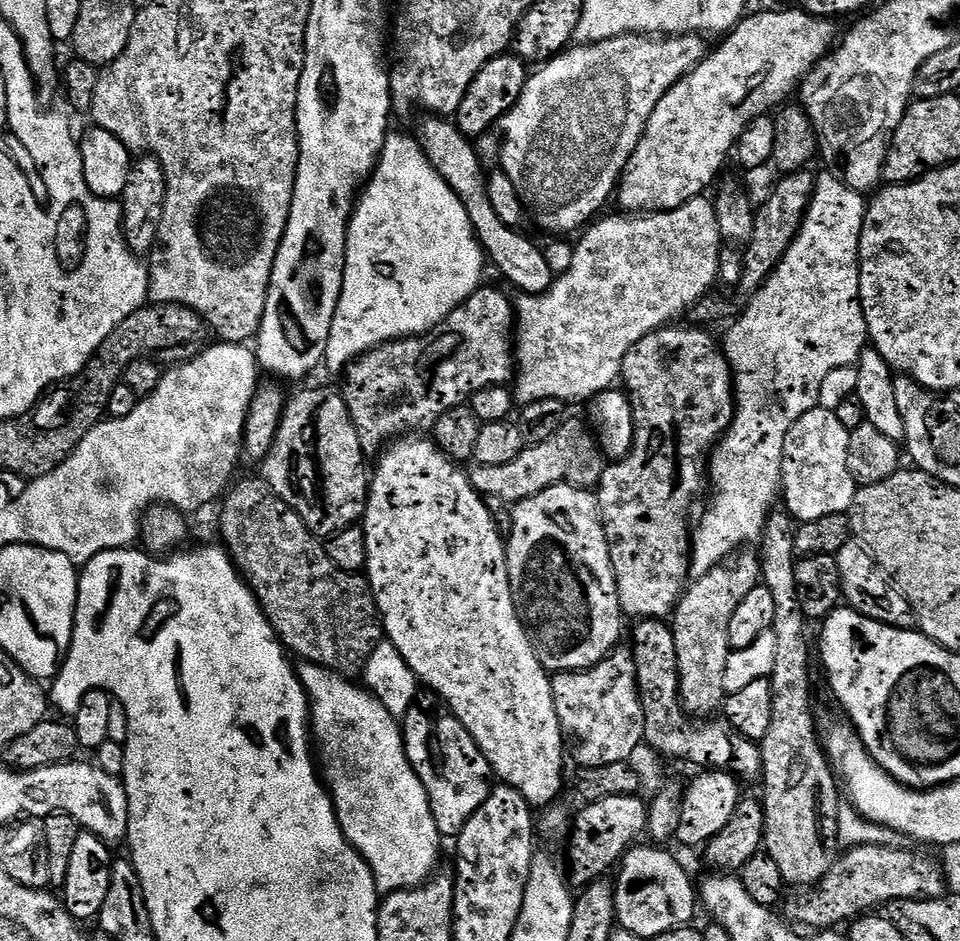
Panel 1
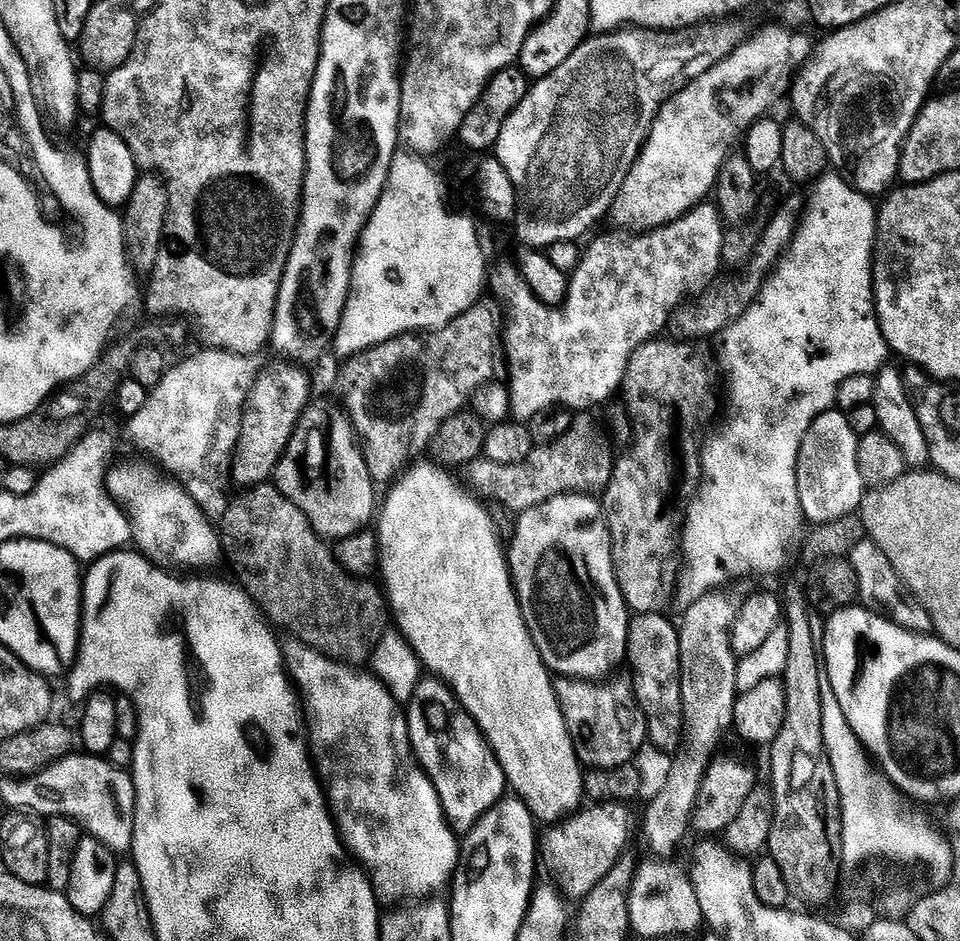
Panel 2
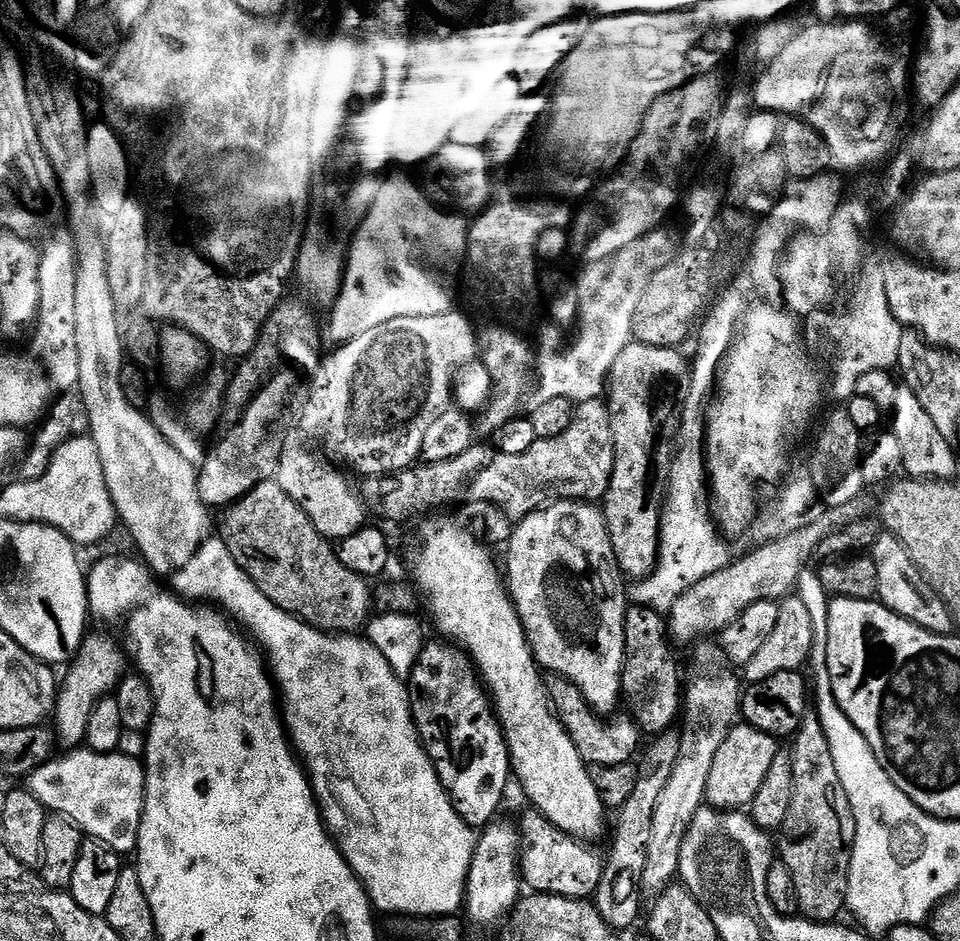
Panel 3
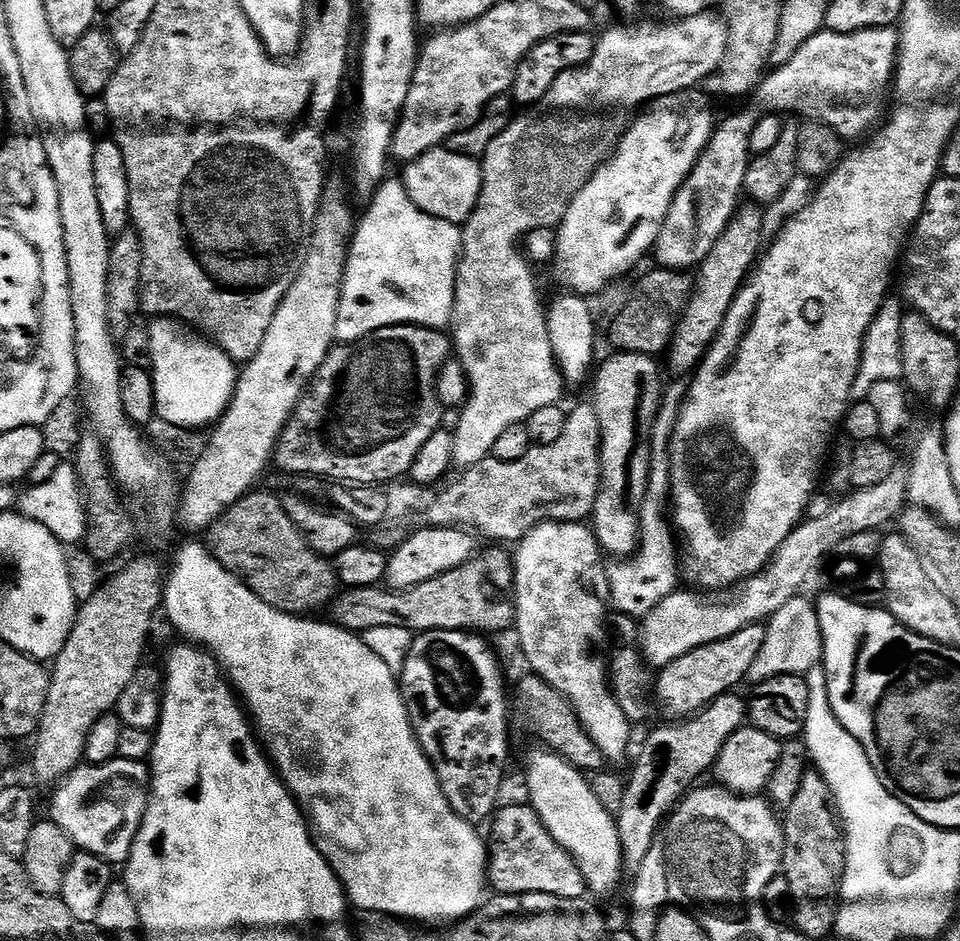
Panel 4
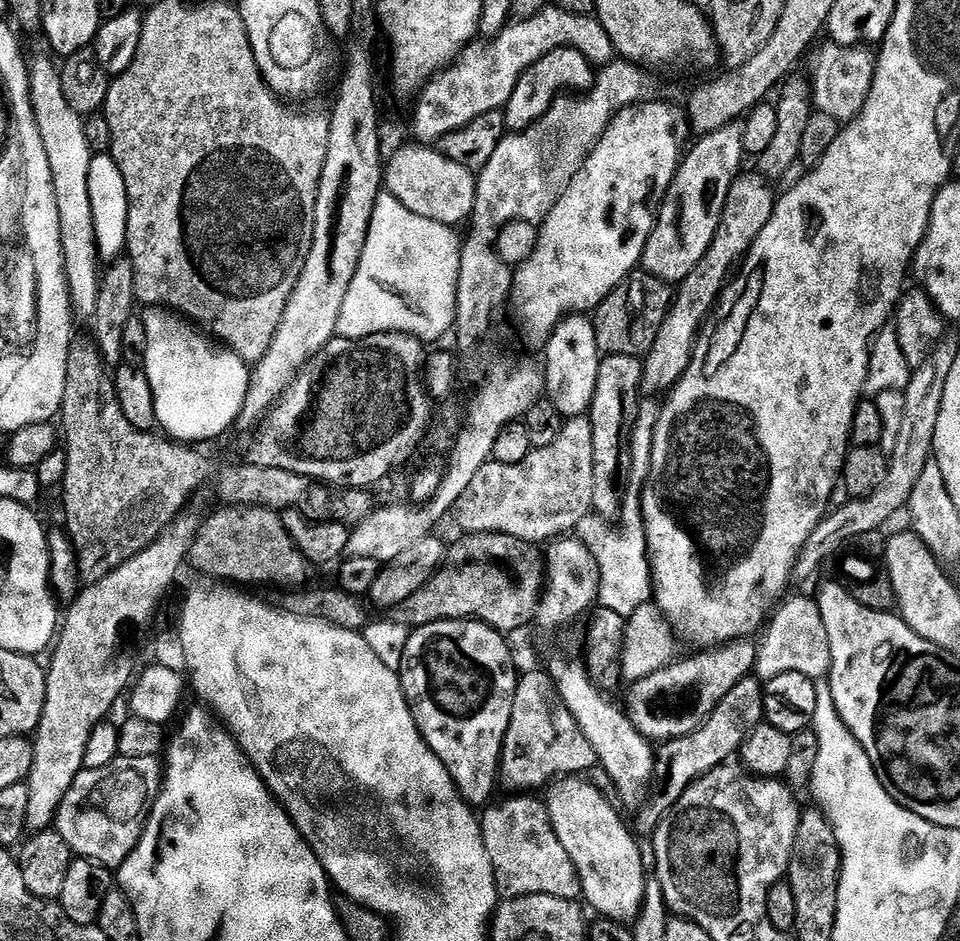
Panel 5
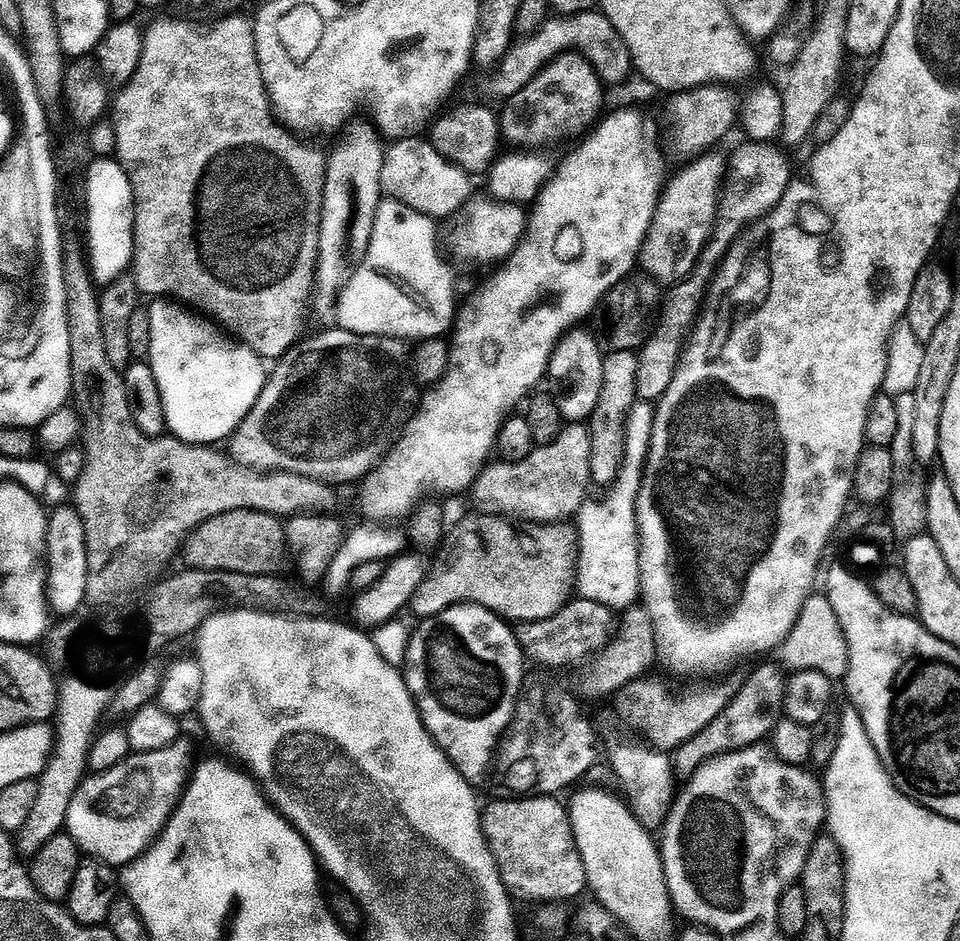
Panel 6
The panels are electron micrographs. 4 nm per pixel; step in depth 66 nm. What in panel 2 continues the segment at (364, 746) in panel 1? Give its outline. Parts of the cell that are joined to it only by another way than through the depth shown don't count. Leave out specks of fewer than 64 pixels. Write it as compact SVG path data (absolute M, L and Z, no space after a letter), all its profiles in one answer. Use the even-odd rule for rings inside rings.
M292 642L286 648L286 668L290 673L291 683L302 701L302 716L306 721L306 744L310 749L310 759L314 765L314 771L326 793L328 807L335 820L340 839L347 851L362 865L365 873L370 877L372 888L376 891L377 901L388 906L396 906L401 902L420 902L425 898L435 897L440 891L449 887L450 881L455 877L457 867L462 859L462 844L457 833L452 831L444 811L440 805L438 794L428 777L425 776L423 768L416 763L416 757L412 754L412 744L408 740L408 722L401 705L388 693L387 688L376 679L375 675L367 671L355 672L355 667L347 663L333 660L322 652L299 642Z

